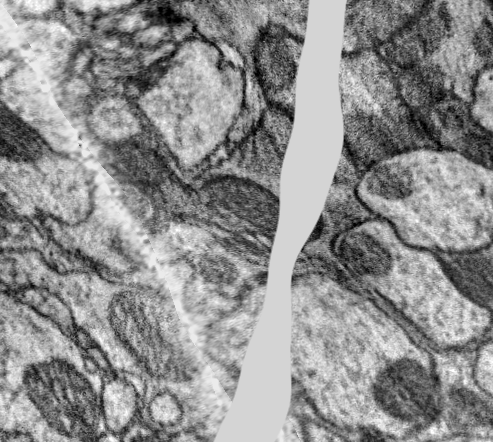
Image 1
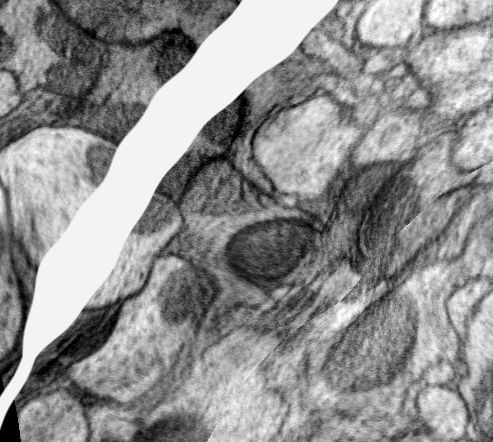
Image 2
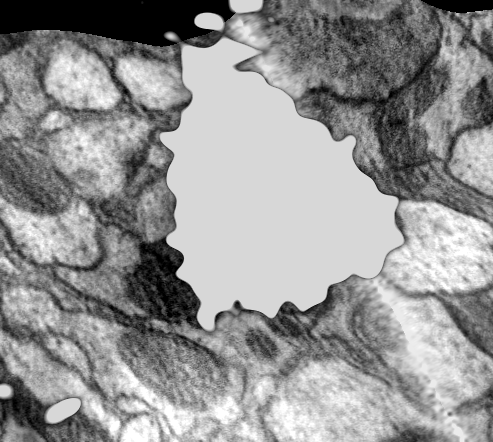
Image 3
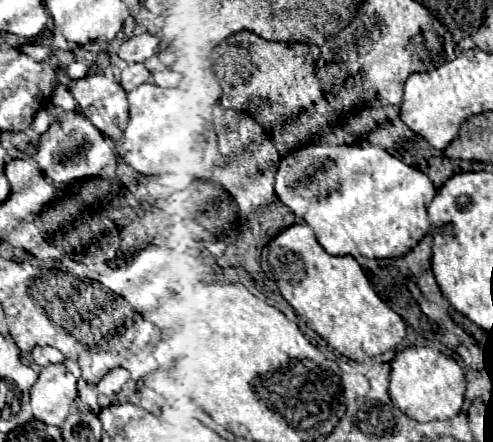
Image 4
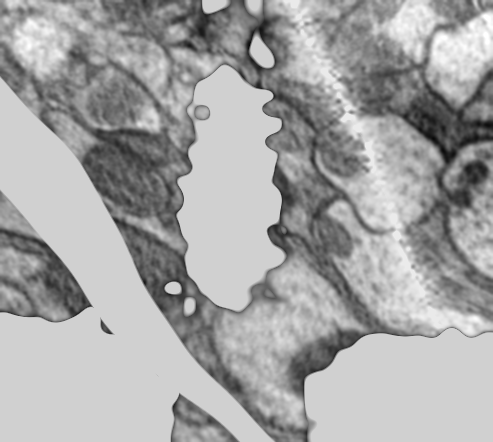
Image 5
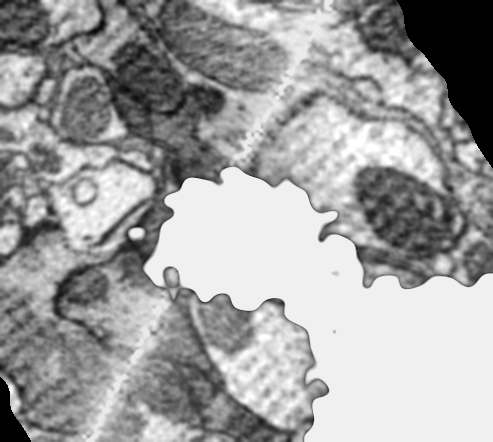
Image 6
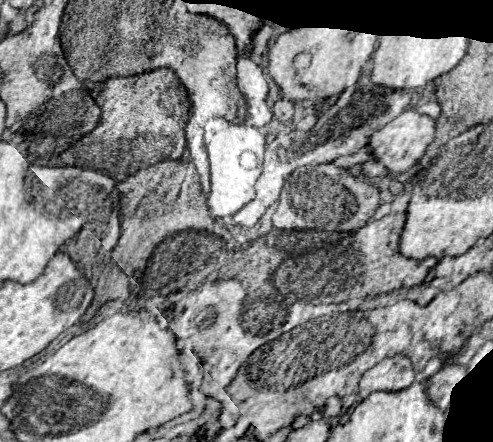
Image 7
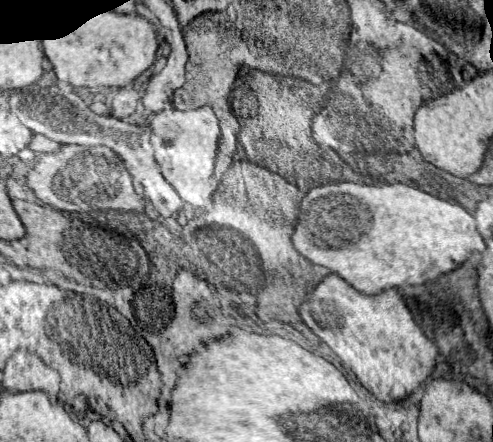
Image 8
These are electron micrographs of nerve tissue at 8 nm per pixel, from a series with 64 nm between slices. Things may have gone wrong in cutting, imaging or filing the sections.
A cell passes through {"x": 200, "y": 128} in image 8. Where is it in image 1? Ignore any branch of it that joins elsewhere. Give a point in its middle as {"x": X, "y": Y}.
{"x": 194, "y": 104}

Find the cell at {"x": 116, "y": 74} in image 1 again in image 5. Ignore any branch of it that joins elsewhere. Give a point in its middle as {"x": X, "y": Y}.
{"x": 97, "y": 60}

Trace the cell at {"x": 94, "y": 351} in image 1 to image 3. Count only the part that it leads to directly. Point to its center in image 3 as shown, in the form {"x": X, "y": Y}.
{"x": 130, "y": 405}

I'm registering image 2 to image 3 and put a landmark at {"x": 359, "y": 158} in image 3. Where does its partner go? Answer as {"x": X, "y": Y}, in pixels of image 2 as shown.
{"x": 123, "y": 94}

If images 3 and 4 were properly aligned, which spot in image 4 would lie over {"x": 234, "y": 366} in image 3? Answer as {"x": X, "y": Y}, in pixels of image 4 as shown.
{"x": 150, "y": 315}

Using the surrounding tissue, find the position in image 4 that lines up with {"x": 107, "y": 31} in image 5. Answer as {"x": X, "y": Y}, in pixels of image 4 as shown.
{"x": 70, "y": 71}

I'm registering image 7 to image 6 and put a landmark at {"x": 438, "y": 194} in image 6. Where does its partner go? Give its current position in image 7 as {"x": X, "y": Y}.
{"x": 42, "y": 441}

